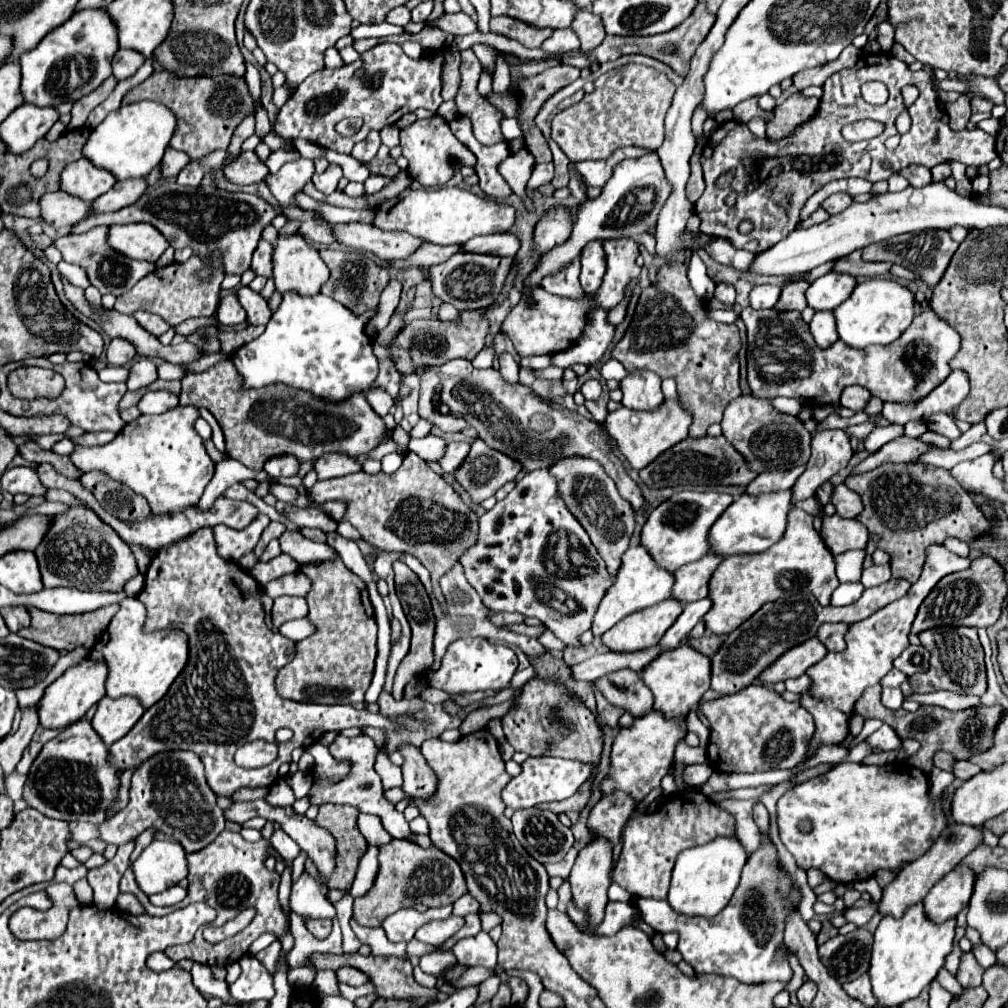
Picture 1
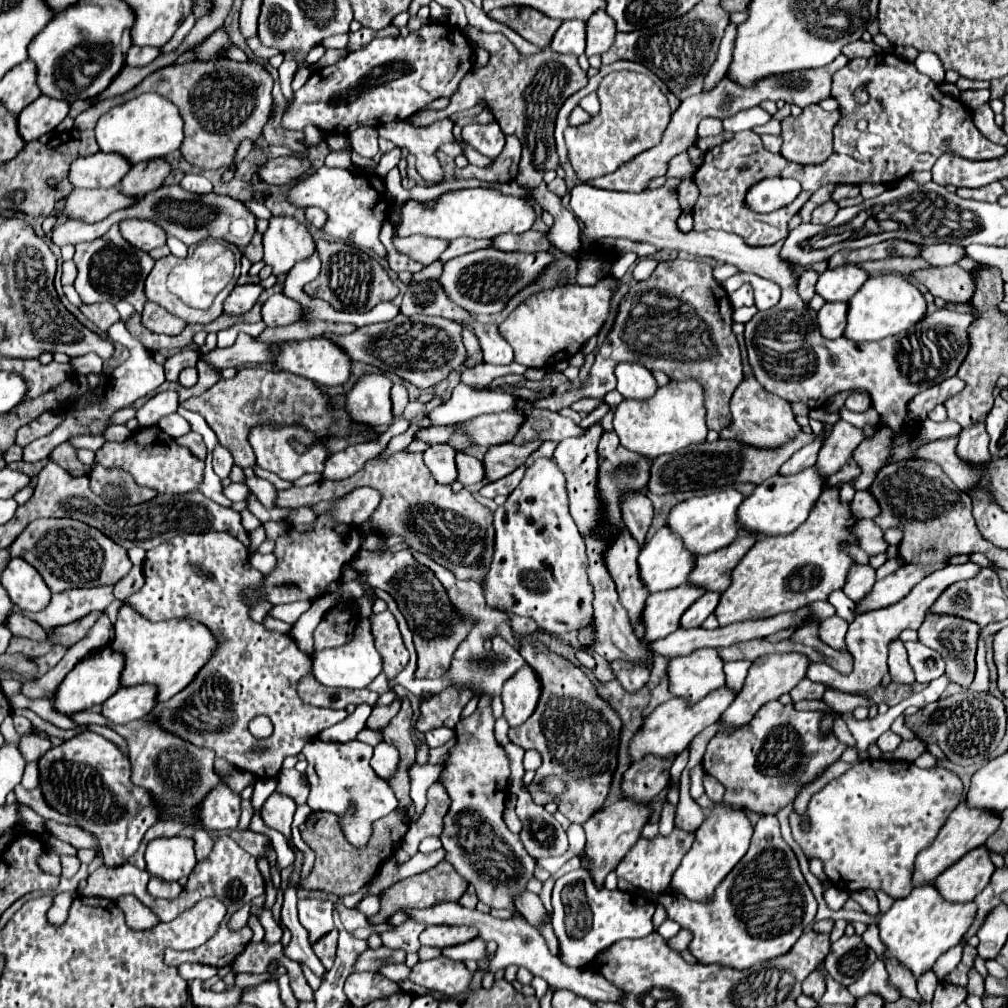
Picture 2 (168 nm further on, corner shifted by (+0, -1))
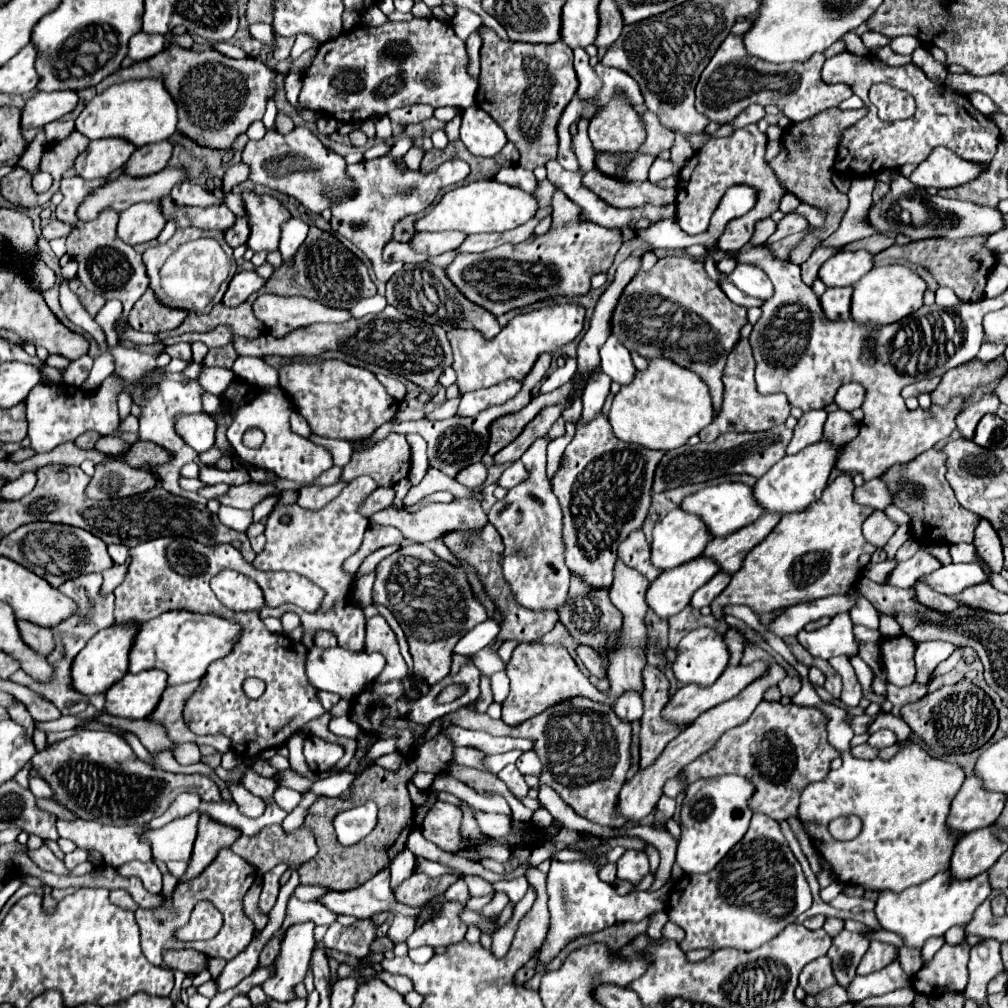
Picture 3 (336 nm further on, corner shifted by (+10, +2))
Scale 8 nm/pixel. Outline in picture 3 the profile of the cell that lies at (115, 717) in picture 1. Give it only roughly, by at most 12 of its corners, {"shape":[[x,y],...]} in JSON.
{"shape":[[128,672],[106,692],[106,712],[150,716],[166,672]]}

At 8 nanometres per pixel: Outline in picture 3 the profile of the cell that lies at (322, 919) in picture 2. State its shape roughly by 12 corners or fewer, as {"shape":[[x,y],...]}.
{"shape":[[312,922],[288,928],[276,974],[262,984],[270,1000],[290,1002],[310,968]]}

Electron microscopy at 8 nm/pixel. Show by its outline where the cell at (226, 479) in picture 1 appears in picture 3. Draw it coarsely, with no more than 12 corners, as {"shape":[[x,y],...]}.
{"shape":[[210,414],[174,416],[178,436],[200,454],[214,446]]}

